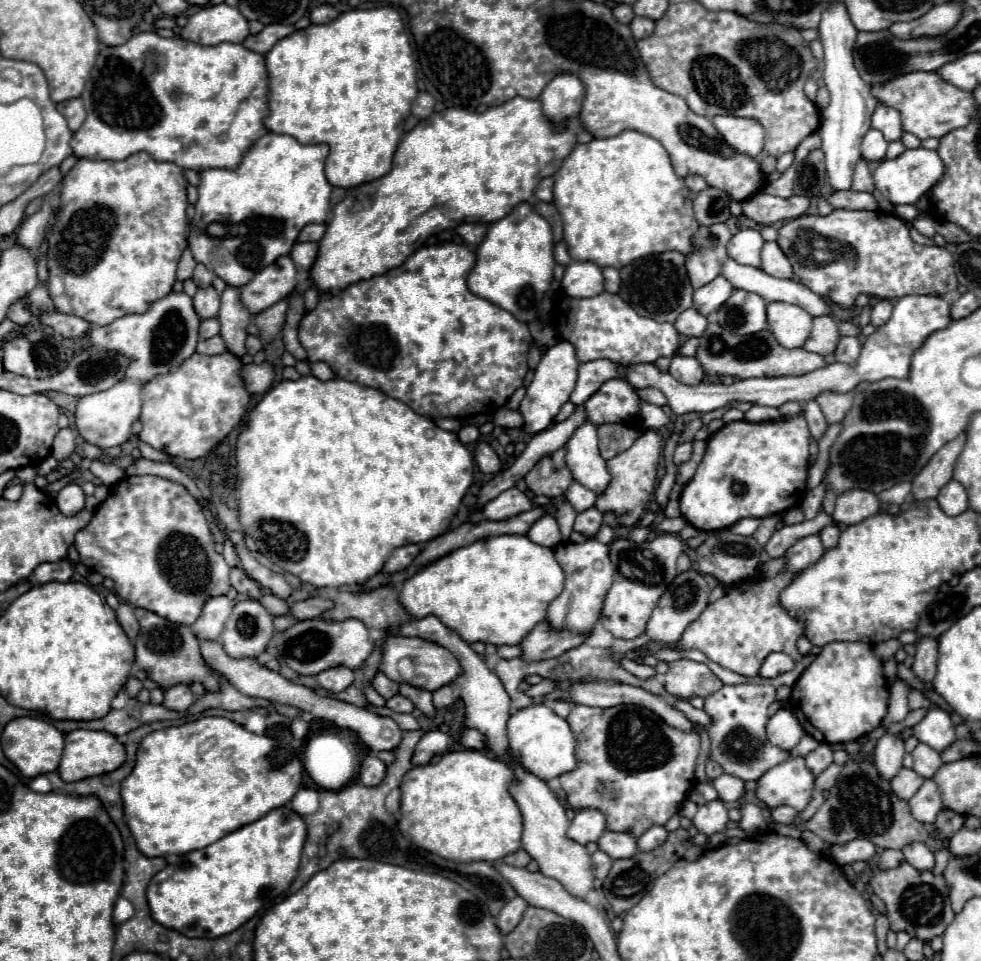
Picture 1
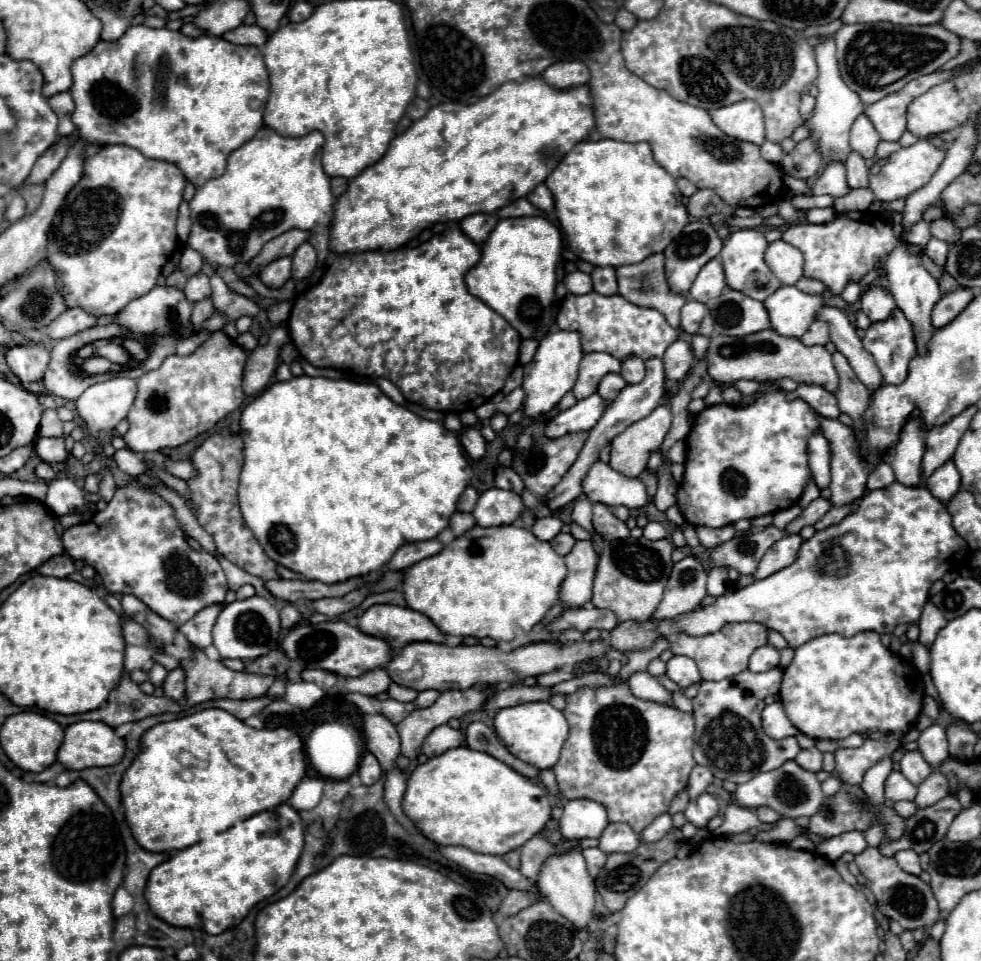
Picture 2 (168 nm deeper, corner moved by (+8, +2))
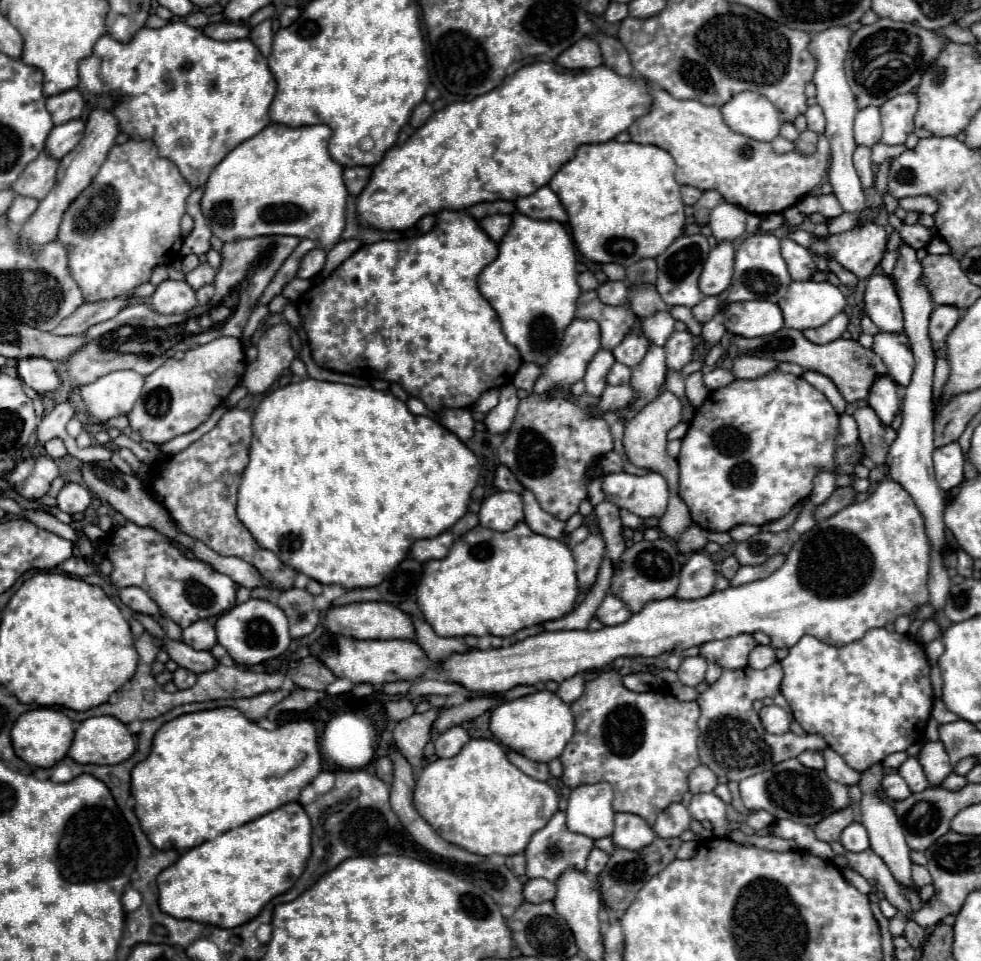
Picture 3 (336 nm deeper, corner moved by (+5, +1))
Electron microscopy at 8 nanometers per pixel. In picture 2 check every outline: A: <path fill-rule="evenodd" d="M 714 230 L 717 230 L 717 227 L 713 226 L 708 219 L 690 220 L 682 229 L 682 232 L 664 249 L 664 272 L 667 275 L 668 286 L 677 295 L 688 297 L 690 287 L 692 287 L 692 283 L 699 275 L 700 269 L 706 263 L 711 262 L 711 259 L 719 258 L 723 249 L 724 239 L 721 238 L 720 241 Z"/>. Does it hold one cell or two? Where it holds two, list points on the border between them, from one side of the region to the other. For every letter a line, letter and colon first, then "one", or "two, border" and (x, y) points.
A: one

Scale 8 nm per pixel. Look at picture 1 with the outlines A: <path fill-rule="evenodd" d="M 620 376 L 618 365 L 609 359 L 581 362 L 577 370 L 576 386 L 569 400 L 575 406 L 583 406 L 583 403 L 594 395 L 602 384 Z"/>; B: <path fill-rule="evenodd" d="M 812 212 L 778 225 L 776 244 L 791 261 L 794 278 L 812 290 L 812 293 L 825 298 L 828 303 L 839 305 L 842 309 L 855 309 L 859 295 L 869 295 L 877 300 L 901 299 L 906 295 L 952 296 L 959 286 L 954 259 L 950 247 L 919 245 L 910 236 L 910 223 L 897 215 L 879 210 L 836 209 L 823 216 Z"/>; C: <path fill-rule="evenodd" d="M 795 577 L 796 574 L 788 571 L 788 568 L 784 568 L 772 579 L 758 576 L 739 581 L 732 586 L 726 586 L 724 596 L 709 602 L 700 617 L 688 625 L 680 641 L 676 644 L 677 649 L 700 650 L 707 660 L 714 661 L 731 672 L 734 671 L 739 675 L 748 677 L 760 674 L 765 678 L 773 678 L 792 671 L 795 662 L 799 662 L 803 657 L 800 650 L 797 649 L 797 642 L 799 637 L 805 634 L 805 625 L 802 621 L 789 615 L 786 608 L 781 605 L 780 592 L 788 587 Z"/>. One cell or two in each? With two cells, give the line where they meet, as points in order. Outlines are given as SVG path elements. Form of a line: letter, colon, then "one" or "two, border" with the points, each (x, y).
A: one
B: one
C: two, border (794, 662), (785, 652), (774, 651), (763, 661), (759, 673)

